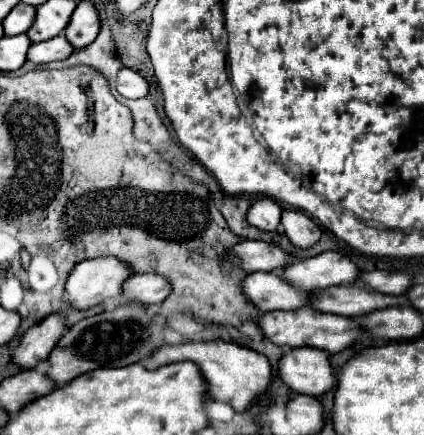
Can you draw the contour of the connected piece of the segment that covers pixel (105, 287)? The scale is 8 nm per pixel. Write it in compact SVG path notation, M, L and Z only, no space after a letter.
M115 257L81 261L67 277L67 301L81 311L95 307L109 297L119 297L121 285L127 277L131 277L131 271Z

